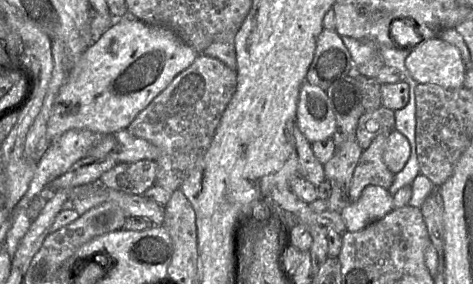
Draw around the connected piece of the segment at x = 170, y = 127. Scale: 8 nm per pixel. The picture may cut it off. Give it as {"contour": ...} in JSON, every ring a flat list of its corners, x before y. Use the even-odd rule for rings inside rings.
{"contour":[[199,54,194,62,143,109,127,131,156,146,159,156,154,185,173,193,208,150,221,117,237,87,236,71,220,60]]}

